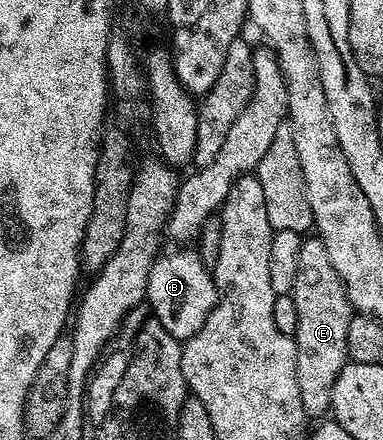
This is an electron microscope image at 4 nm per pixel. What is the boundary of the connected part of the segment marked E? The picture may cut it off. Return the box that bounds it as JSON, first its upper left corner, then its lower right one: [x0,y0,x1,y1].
[292,235,356,419]

